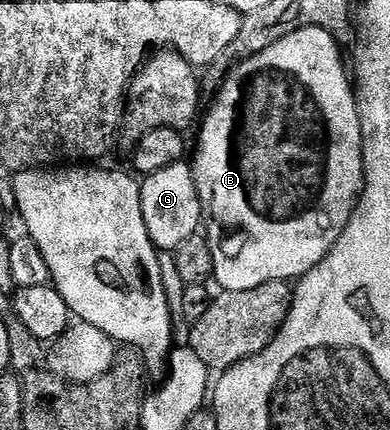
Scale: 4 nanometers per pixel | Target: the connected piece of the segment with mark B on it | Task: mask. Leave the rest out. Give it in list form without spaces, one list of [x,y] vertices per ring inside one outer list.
[[[303,30],[292,33],[287,39],[273,42],[266,50],[252,53],[246,59],[239,59],[226,76],[226,81],[218,88],[210,109],[205,109],[201,117],[202,129],[198,132],[198,153],[192,156],[192,171],[194,185],[202,203],[205,215],[210,216],[226,232],[234,232],[231,236],[222,236],[213,245],[214,250],[214,275],[218,280],[218,288],[235,292],[236,290],[256,290],[256,286],[264,286],[264,282],[297,281],[308,275],[324,257],[336,246],[340,234],[348,226],[362,197],[362,187],[366,184],[364,178],[364,162],[362,160],[362,123],[358,113],[358,98],[355,85],[352,83],[348,64],[342,61],[342,52],[338,49],[339,37],[331,32],[317,30]]]

